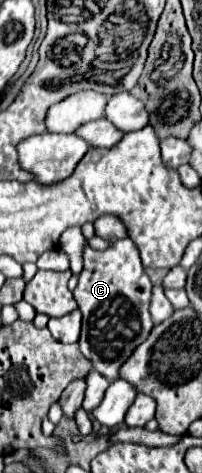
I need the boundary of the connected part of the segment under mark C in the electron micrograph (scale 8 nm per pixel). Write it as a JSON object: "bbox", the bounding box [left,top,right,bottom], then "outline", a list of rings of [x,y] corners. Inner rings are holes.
{"bbox":[74,238,154,380],"outline":[[[124,238],[116,240],[112,248],[104,252],[95,251],[86,244],[83,270],[74,290],[74,298],[82,312],[82,334],[78,342],[82,354],[106,380],[116,380],[120,366],[130,358],[136,346],[148,338],[154,326],[148,310],[152,284],[144,272],[136,244]]]}

